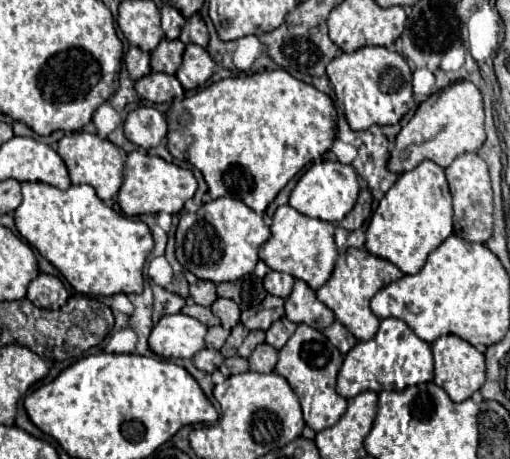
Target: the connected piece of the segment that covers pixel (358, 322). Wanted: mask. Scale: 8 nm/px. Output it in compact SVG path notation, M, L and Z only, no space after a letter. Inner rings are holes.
M347 249L345 253L339 255L337 265L331 273L331 277L327 279L327 283L317 289L317 297L319 301L323 301L329 309L333 309L335 319L355 335L355 339L359 341L369 341L375 337L377 329L379 329L379 319L371 313L369 309L369 299L385 285L401 279L403 273L389 261L371 255L367 249Z

